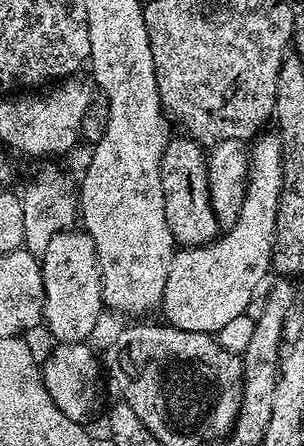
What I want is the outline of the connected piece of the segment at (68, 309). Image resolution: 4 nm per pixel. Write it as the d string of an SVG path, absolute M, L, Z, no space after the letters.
M84 231L61 232L47 245L45 253L40 254L41 274L45 284L45 311L43 325L49 328L54 342L77 343L88 342L89 336L97 329L97 320L101 317L103 302L101 299L101 269L97 266L95 243Z

